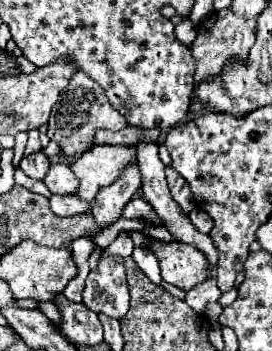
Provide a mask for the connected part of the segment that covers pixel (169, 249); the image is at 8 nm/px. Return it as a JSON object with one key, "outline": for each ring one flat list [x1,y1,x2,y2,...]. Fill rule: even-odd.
{"outline":[[148,236,148,250,156,254,164,282,182,290,192,290,196,284,206,280,206,256,188,244,162,242]]}

